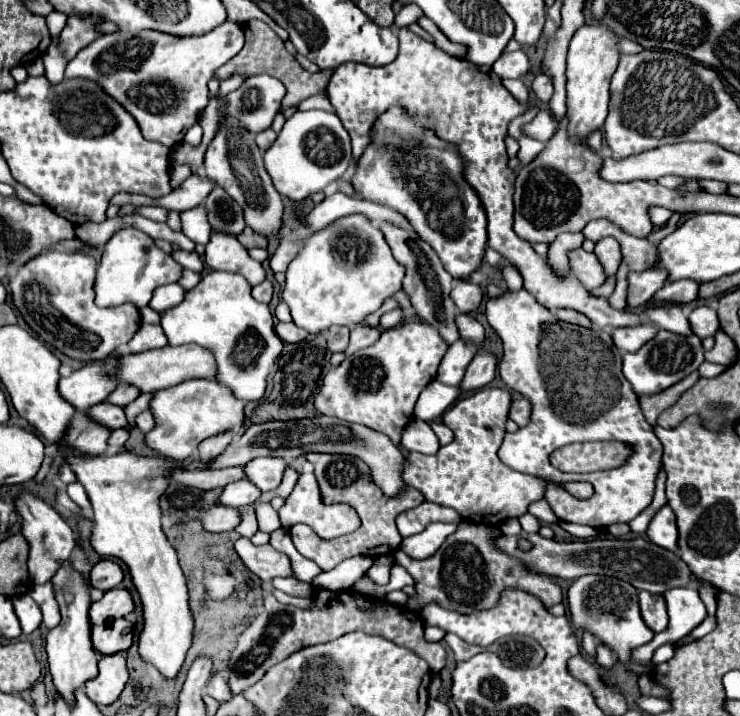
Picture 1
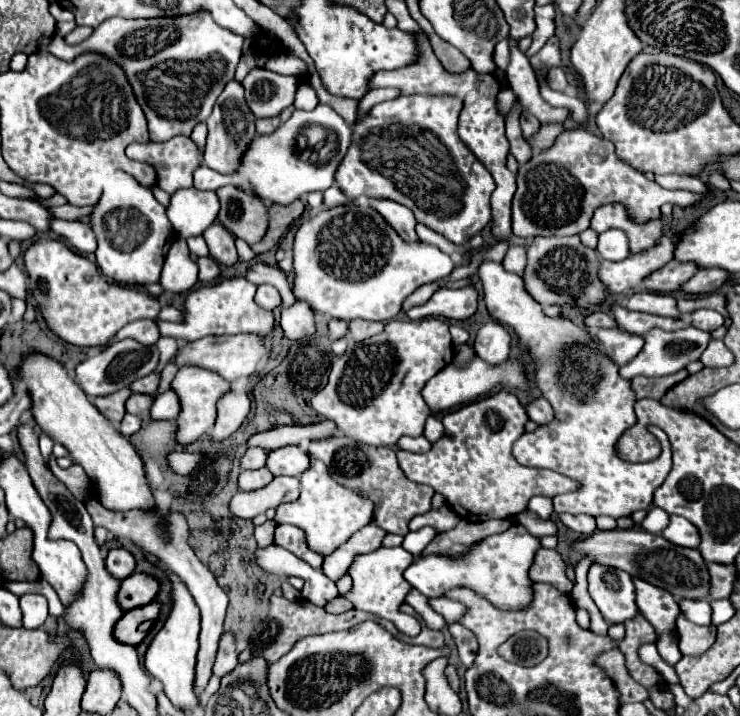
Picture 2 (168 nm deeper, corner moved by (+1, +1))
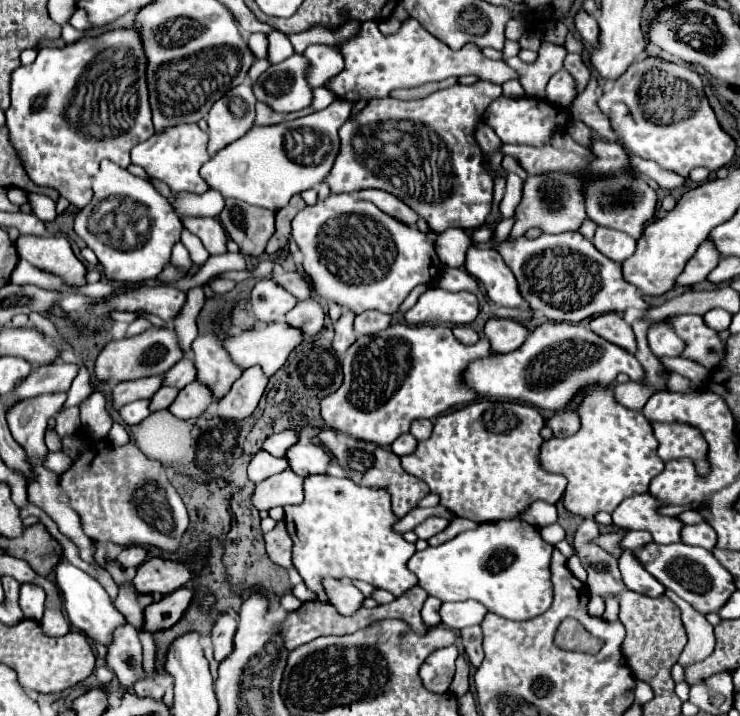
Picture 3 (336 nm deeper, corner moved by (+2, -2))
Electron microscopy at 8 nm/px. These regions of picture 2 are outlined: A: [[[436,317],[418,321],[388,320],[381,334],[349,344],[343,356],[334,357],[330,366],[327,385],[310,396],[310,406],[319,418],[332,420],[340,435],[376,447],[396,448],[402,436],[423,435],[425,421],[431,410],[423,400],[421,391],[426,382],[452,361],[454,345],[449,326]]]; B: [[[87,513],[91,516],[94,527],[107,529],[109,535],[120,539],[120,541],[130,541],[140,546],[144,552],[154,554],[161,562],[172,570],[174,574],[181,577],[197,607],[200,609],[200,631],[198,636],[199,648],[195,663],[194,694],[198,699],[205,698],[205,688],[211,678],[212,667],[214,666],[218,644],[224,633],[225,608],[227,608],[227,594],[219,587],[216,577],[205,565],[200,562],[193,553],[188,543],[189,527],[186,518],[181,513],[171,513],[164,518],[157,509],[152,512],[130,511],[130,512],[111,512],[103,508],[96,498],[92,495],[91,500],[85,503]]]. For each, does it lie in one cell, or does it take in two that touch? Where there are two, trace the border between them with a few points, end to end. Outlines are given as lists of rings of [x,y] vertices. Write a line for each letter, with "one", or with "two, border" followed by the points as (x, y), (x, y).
A: one
B: one

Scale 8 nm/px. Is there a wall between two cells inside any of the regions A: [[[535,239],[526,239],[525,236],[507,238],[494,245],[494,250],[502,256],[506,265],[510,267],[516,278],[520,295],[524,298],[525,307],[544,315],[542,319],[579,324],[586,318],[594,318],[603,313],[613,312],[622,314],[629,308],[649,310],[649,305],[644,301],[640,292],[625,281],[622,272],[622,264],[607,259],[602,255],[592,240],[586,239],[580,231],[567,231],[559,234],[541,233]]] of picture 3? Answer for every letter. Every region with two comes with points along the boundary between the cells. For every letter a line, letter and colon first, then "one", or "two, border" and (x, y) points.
A: one

